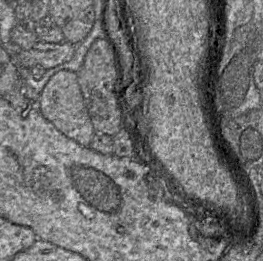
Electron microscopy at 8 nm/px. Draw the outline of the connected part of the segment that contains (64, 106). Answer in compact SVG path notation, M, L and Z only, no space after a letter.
M62 70L54 74L40 93L40 113L63 135L83 147L89 147L95 134L87 106L85 104L77 73Z

